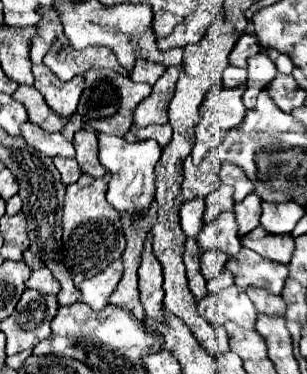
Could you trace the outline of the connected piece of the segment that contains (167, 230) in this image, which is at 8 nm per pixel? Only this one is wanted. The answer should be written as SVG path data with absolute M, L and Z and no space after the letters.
M225 17L223 21L215 23L205 39L199 45L191 45L185 49L185 61L183 61L183 71L177 79L177 89L175 95L169 103L169 125L173 127L173 139L171 143L163 149L161 159L155 167L155 201L159 205L157 211L157 223L151 229L153 233L153 253L159 259L159 263L163 265L163 275L165 275L165 309L169 313L173 313L175 317L179 317L195 335L195 339L201 343L201 347L213 355L219 357L223 353L229 351L229 343L225 337L225 327L215 327L211 325L207 319L199 317L197 313L197 301L191 295L189 287L187 287L187 277L185 277L185 265L183 265L183 245L185 245L185 233L181 231L179 225L179 207L183 203L181 197L181 167L183 167L183 159L191 153L193 147L193 137L195 137L195 125L199 123L199 107L205 99L205 95L217 85L217 81L221 79L225 67L229 65L229 53L233 49L233 45L237 43L237 39L243 35L245 31L245 17Z

